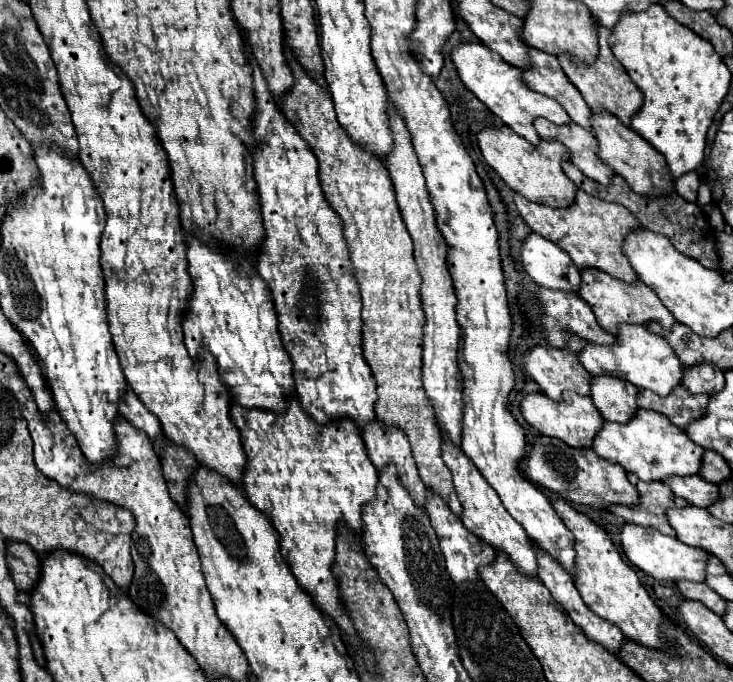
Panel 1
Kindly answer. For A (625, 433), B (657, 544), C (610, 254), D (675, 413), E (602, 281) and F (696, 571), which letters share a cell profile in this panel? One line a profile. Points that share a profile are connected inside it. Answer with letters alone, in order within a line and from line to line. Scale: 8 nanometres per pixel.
A
B F
C
D
E

